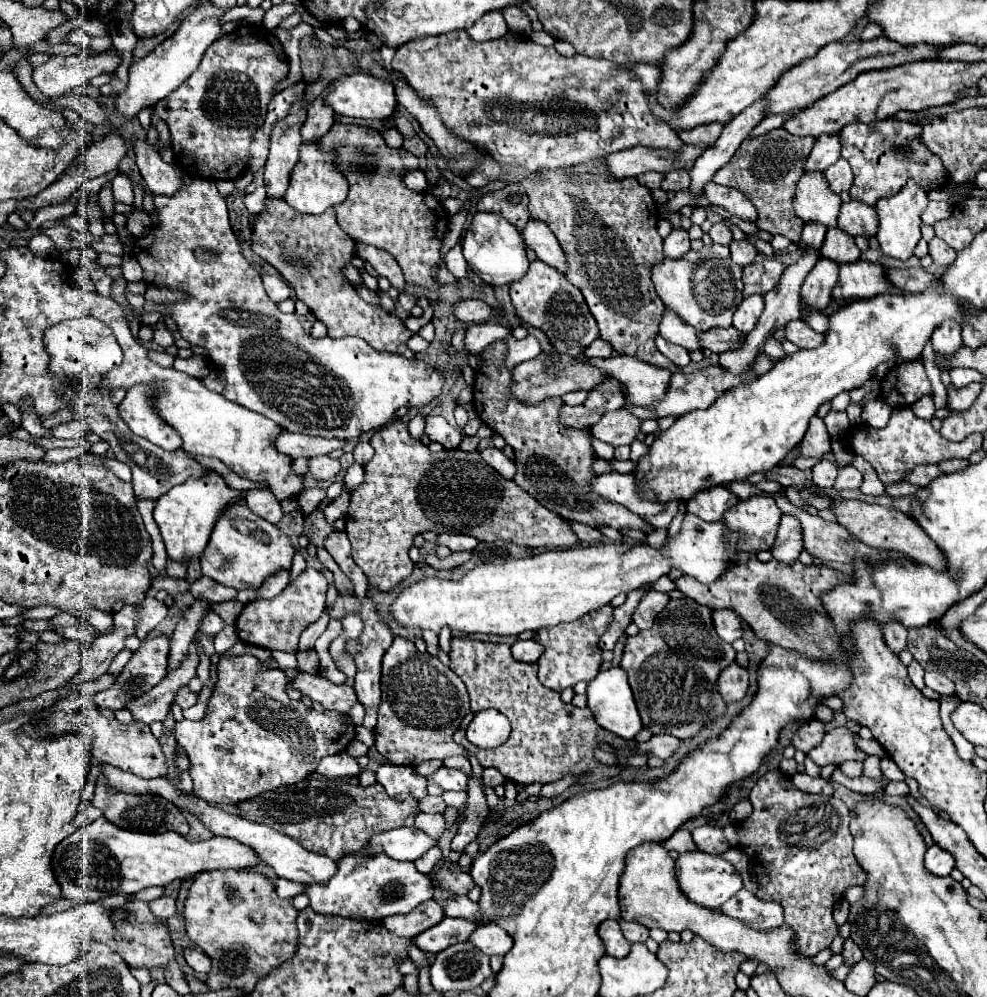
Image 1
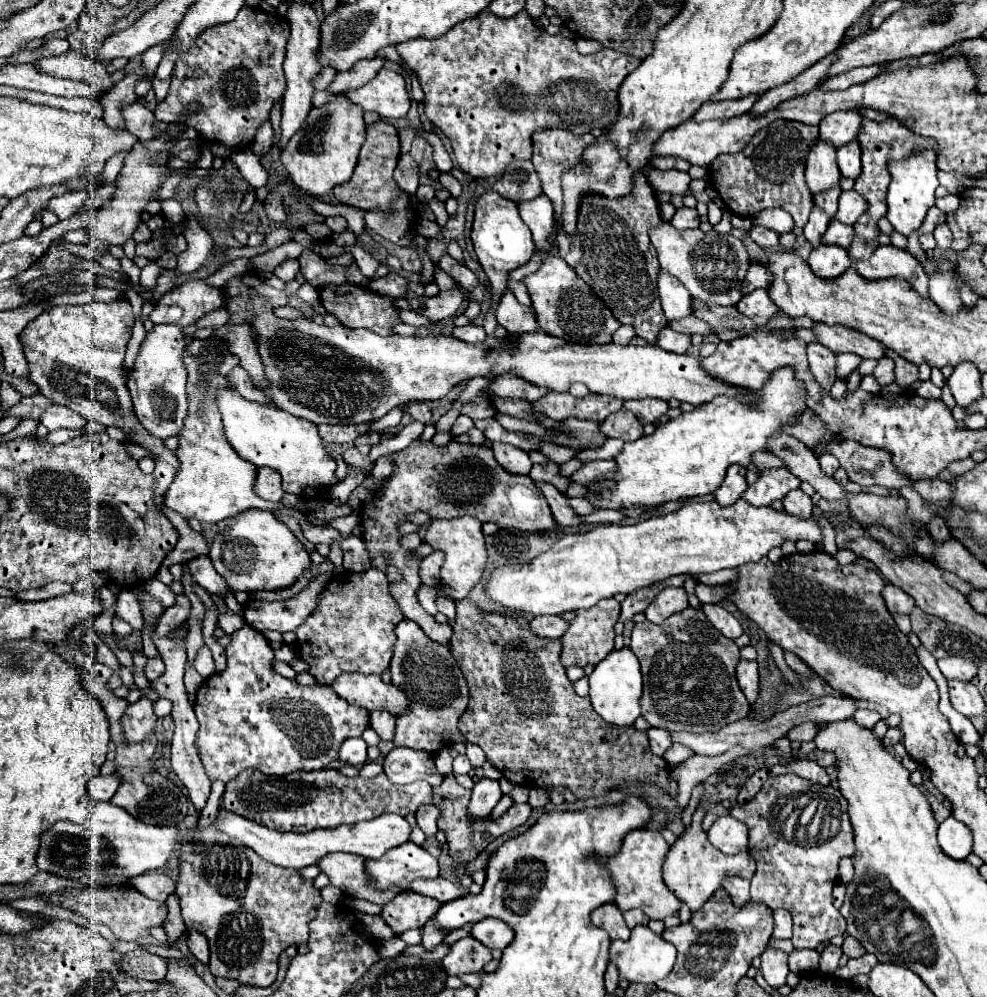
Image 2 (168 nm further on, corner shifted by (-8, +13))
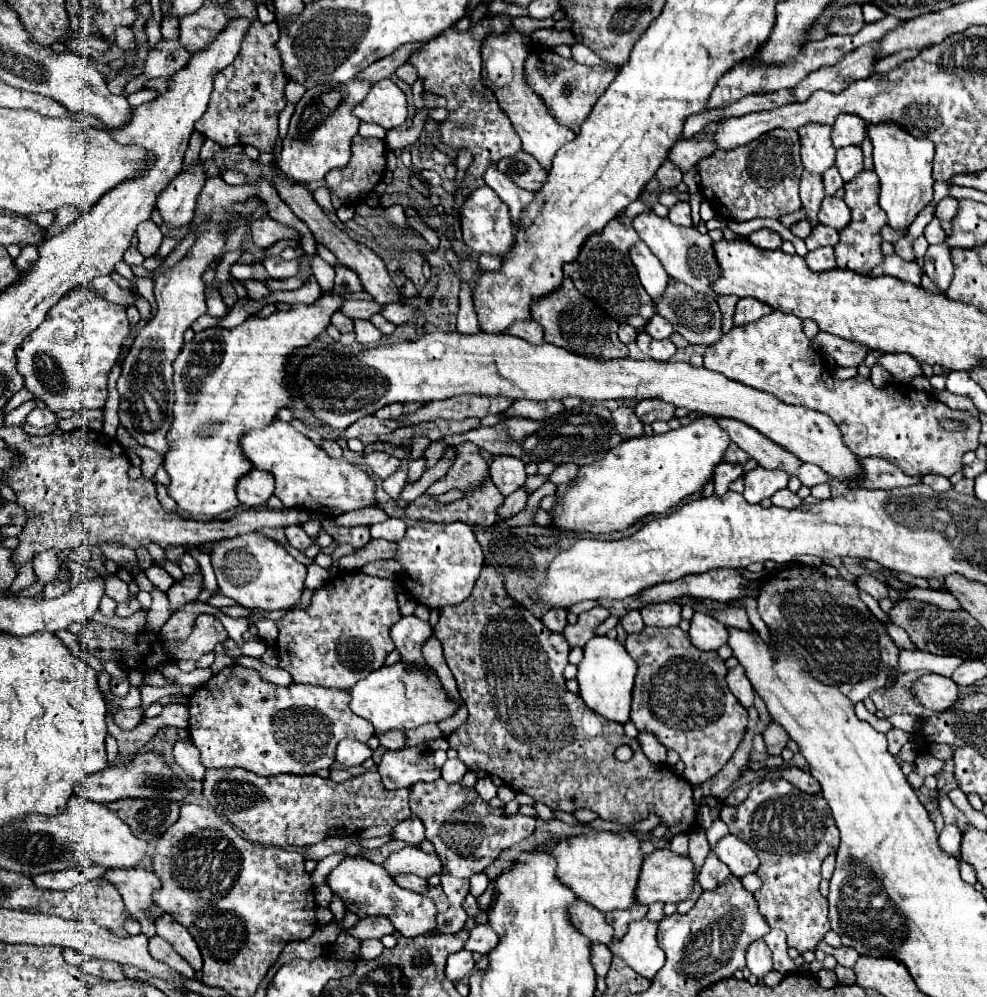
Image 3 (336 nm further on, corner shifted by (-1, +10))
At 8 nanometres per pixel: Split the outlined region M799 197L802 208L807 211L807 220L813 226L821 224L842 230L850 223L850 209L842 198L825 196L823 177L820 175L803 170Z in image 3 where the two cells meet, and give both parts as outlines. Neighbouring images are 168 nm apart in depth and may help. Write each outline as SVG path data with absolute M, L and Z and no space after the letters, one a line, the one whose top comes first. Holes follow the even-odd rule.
M803 170L800 178L799 197L802 208L807 211L807 220L813 226L819 225L817 214L824 196L823 177Z
M824 196L817 219L821 225L842 230L843 227L850 223L851 212L842 198Z

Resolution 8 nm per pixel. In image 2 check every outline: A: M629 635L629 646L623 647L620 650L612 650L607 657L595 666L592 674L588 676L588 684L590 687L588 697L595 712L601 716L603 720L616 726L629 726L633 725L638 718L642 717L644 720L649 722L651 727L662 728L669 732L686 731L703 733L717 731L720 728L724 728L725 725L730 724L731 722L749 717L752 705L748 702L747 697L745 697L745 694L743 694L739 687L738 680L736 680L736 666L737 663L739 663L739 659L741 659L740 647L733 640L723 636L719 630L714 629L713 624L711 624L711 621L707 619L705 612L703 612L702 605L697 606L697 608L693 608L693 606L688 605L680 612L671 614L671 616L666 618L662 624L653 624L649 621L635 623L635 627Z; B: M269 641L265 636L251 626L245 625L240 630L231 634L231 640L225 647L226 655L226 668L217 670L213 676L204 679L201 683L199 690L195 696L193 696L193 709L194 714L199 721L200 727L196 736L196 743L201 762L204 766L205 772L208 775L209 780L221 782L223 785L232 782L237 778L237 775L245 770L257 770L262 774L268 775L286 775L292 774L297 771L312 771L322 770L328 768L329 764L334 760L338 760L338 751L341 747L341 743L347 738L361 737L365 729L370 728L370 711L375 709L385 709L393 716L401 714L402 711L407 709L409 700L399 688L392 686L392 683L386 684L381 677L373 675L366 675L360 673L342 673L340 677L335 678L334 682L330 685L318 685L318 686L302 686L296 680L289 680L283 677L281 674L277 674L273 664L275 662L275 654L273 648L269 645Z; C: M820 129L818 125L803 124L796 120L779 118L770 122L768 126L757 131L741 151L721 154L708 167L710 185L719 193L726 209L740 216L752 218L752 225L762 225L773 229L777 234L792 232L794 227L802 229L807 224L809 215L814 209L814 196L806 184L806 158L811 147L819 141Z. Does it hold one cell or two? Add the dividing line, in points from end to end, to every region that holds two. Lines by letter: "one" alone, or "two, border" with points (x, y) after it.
A: two, border (627, 647), (632, 651), (639, 663), (641, 673), (641, 695), (639, 700), (641, 716)
B: two, border (330, 685), (338, 695), (353, 705), (363, 707), (369, 711)
C: two, border (751, 217), (766, 208), (782, 207), (791, 216), (795, 226)

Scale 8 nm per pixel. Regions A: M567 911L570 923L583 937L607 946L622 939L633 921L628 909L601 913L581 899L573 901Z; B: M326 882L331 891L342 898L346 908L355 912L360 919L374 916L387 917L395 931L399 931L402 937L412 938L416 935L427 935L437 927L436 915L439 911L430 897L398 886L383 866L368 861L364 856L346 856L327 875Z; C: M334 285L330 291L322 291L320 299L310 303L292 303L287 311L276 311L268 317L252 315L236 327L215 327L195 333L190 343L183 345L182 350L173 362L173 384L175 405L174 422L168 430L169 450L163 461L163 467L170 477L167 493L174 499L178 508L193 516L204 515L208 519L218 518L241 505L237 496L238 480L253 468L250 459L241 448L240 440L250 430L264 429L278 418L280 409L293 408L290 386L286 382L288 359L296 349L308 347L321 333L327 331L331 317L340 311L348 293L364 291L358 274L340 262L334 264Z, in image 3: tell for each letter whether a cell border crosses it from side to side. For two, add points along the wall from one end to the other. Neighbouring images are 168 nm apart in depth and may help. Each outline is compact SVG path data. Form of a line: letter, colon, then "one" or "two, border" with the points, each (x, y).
A: two, border (604, 913), (605, 920), (613, 929), (611, 937), (614, 940)
B: one
C: one

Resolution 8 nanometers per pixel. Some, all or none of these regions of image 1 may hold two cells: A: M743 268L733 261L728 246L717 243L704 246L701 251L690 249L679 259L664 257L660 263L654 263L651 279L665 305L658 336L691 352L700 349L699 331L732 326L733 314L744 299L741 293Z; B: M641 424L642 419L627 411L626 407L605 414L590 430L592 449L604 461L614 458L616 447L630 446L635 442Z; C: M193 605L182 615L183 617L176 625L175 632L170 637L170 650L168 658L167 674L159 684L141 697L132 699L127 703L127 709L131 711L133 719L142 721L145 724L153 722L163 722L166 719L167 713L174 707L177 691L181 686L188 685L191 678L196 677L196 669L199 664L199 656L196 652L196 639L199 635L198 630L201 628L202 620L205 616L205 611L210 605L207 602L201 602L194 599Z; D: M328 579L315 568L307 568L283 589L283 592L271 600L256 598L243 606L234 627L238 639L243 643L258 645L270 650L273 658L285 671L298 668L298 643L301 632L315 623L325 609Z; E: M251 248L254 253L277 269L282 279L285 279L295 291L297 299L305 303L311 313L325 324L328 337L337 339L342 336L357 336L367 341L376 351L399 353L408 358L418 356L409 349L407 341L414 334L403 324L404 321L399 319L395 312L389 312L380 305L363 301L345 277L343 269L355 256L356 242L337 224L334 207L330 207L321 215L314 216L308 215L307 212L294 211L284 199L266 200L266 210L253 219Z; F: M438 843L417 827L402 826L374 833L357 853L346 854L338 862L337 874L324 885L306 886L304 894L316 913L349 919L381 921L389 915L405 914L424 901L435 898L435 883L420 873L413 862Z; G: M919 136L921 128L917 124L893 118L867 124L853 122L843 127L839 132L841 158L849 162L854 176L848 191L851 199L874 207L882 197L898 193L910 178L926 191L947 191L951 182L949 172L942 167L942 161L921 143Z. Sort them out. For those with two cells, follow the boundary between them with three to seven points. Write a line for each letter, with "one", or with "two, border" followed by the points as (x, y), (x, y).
A: two, border (665, 308), (670, 308), (697, 332)
B: two, border (590, 434), (602, 441), (608, 442), (614, 448)
C: two, border (194, 643), (189, 646), (188, 654), (180, 664), (168, 674)
D: two, border (271, 651), (277, 649), (298, 654)
E: one
F: two, border (357, 853), (364, 857), (384, 853), (393, 859), (412, 862)
G: one

